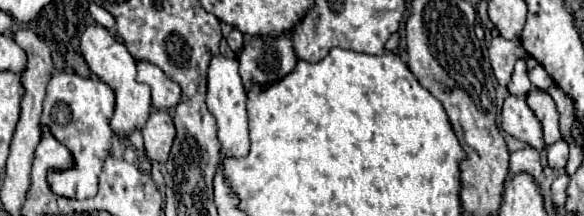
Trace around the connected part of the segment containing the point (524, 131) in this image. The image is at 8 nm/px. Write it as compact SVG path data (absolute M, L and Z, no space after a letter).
M510 95L502 107L502 129L512 137L542 149L542 125L522 97Z

